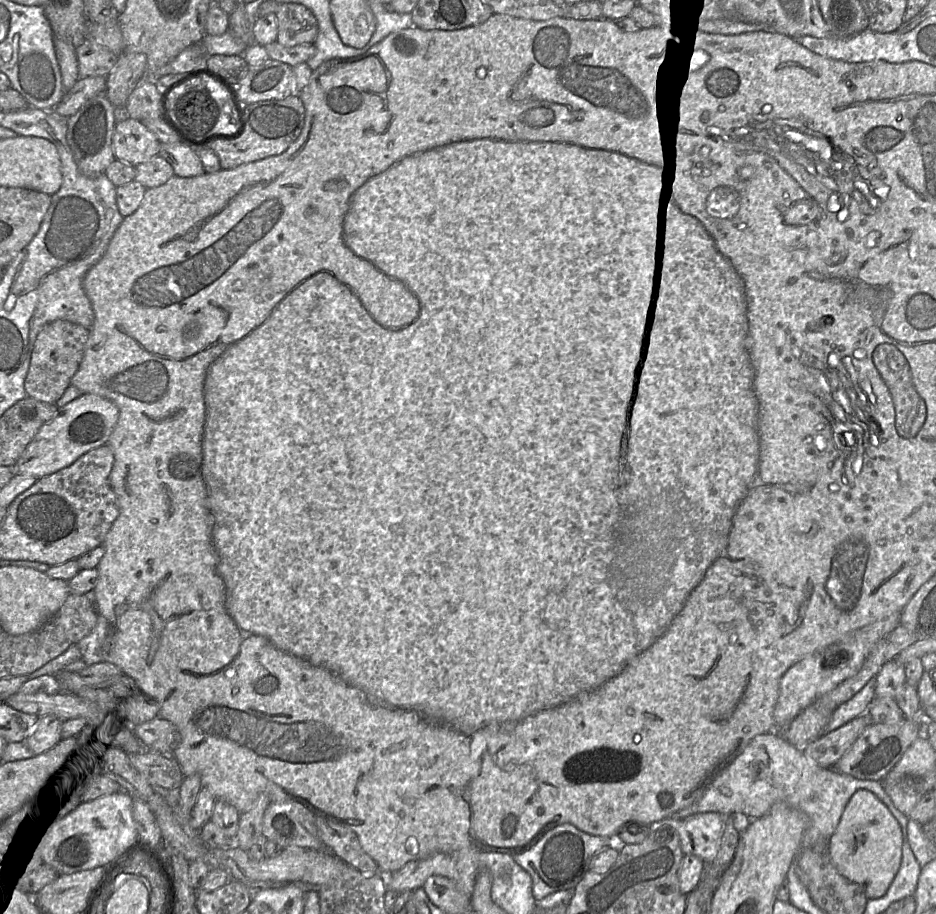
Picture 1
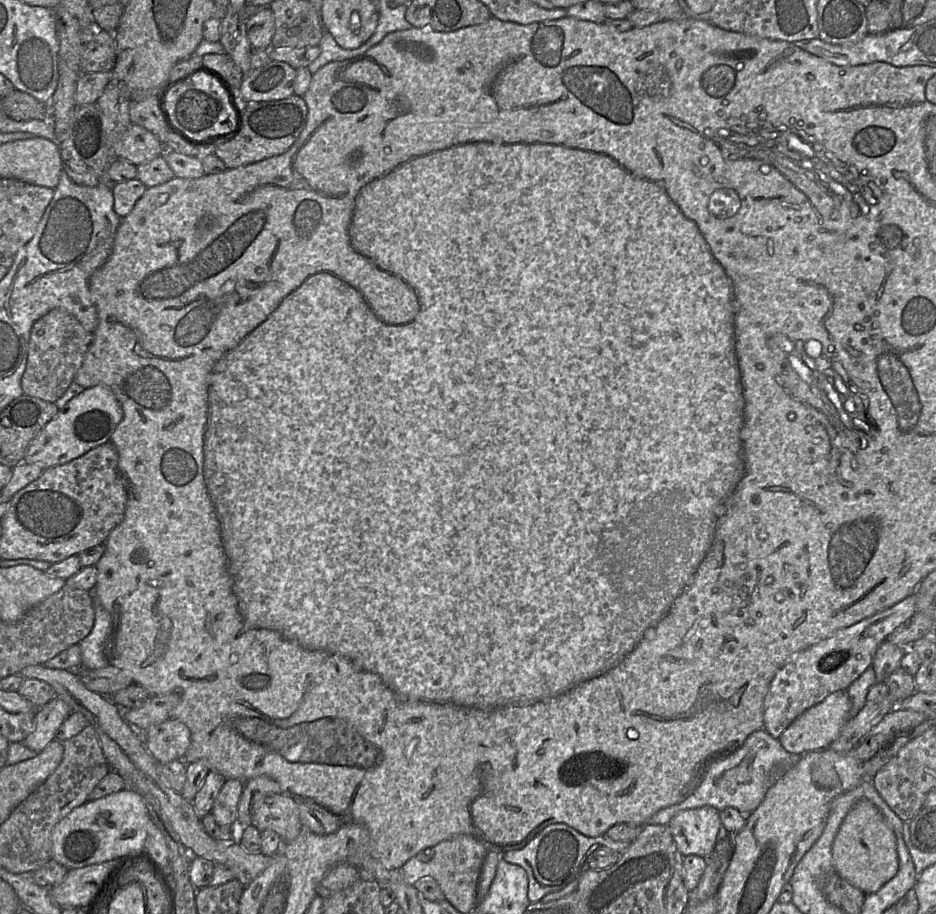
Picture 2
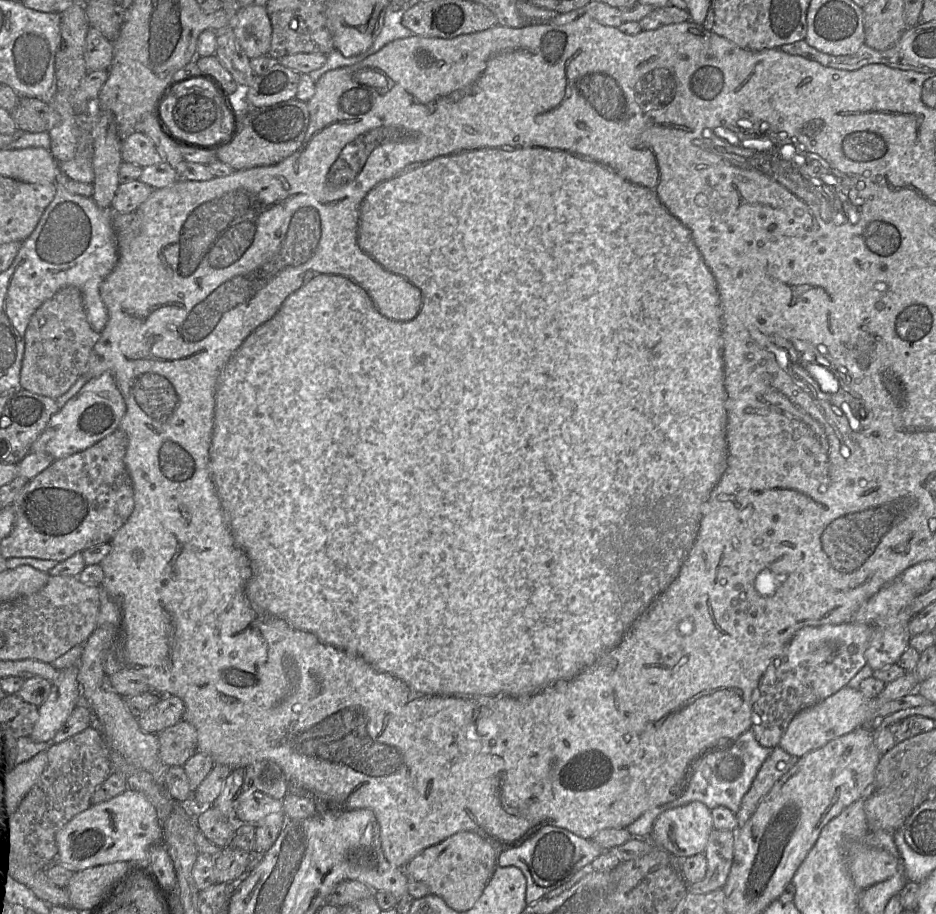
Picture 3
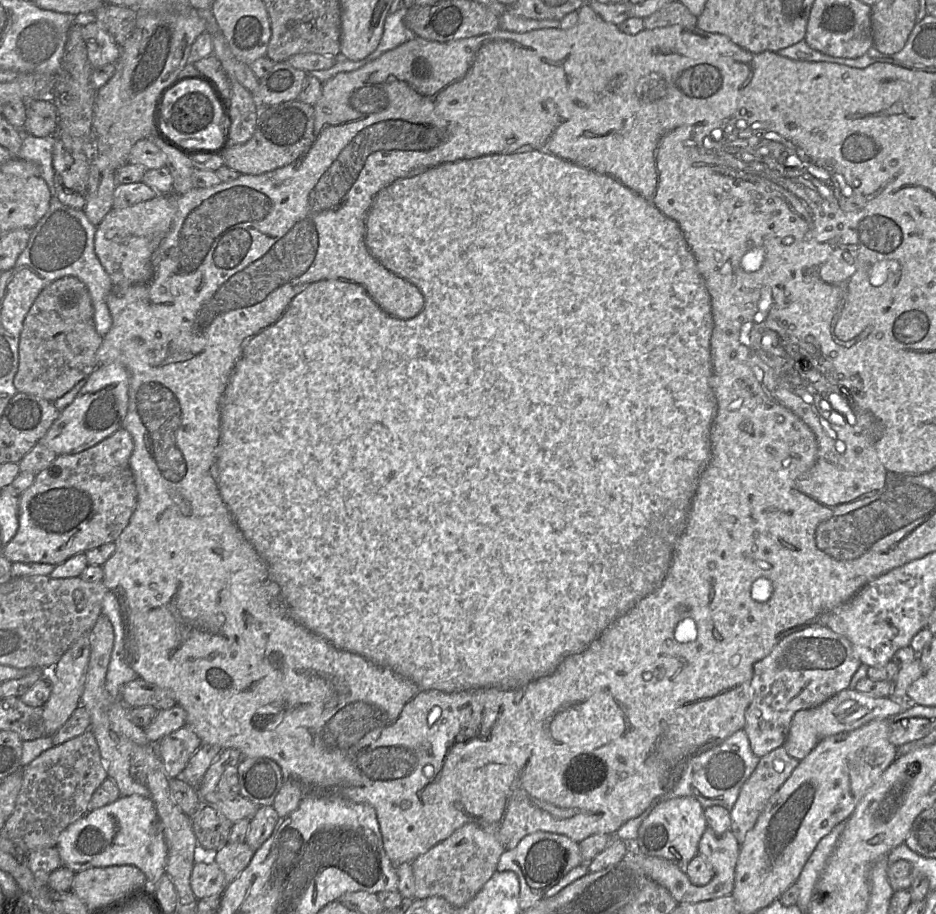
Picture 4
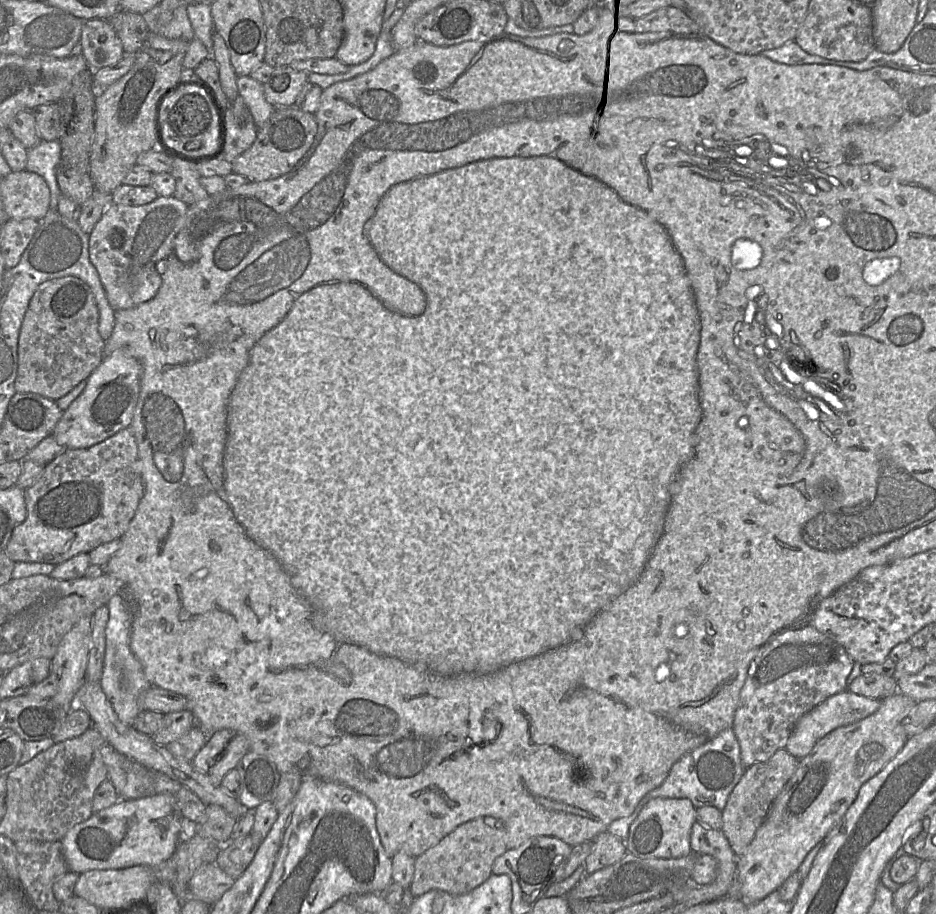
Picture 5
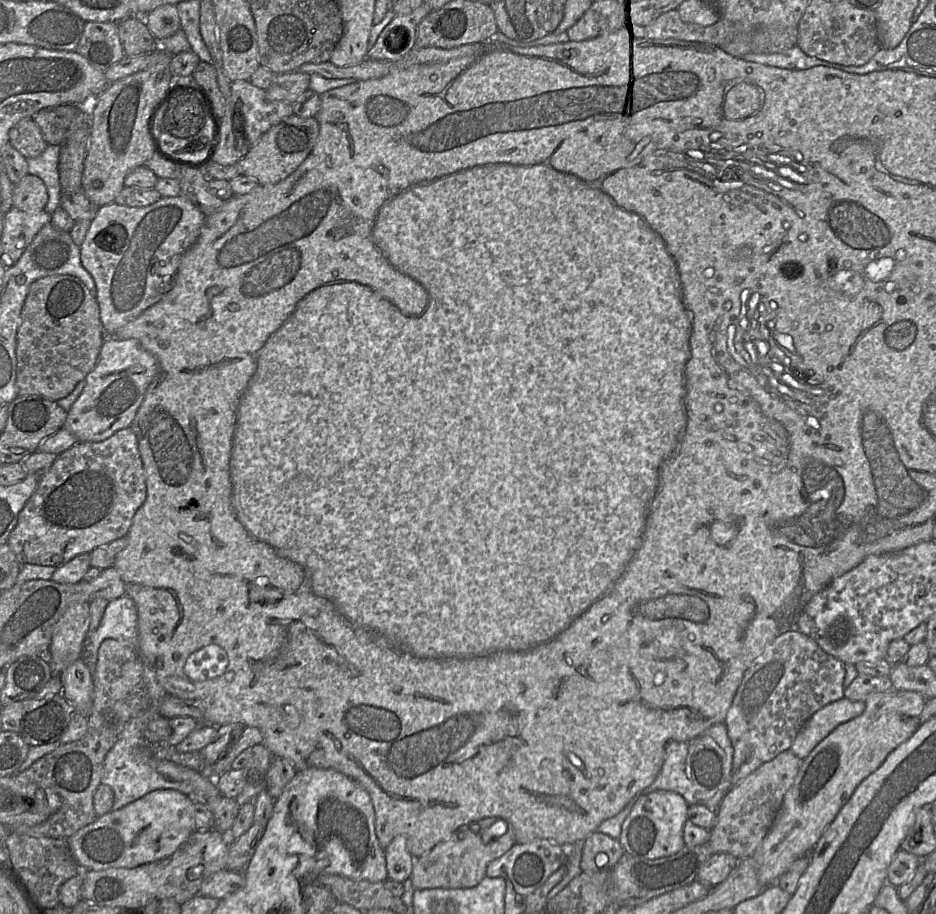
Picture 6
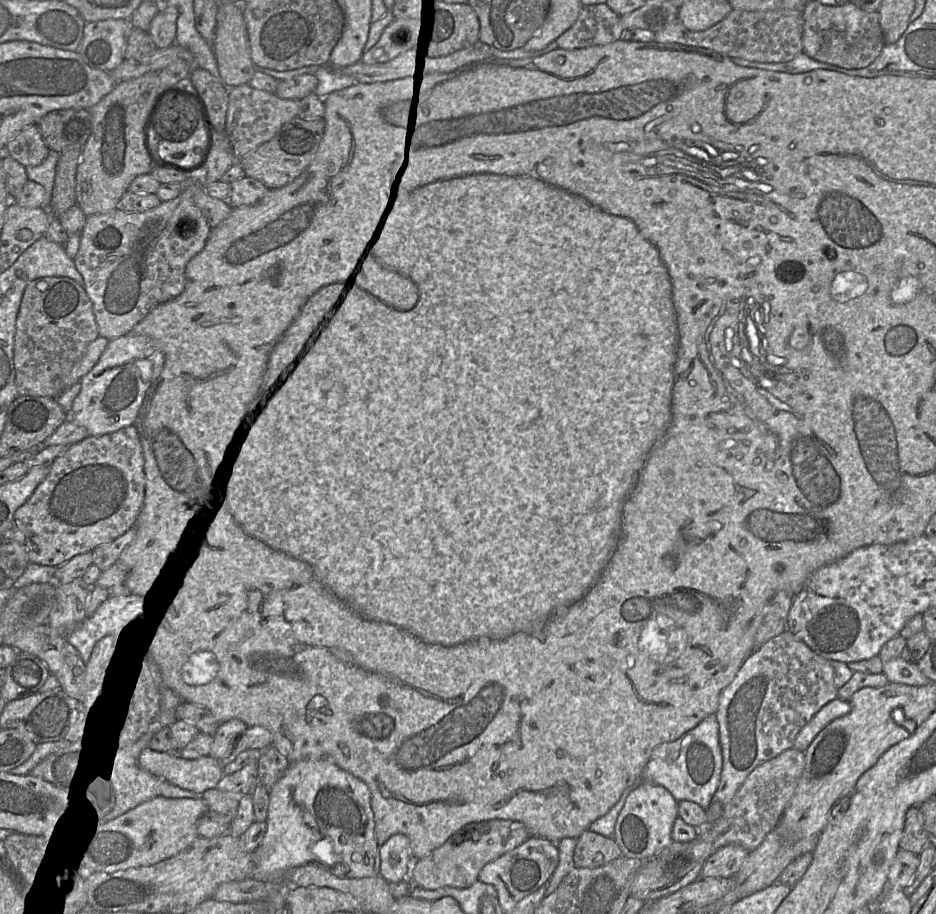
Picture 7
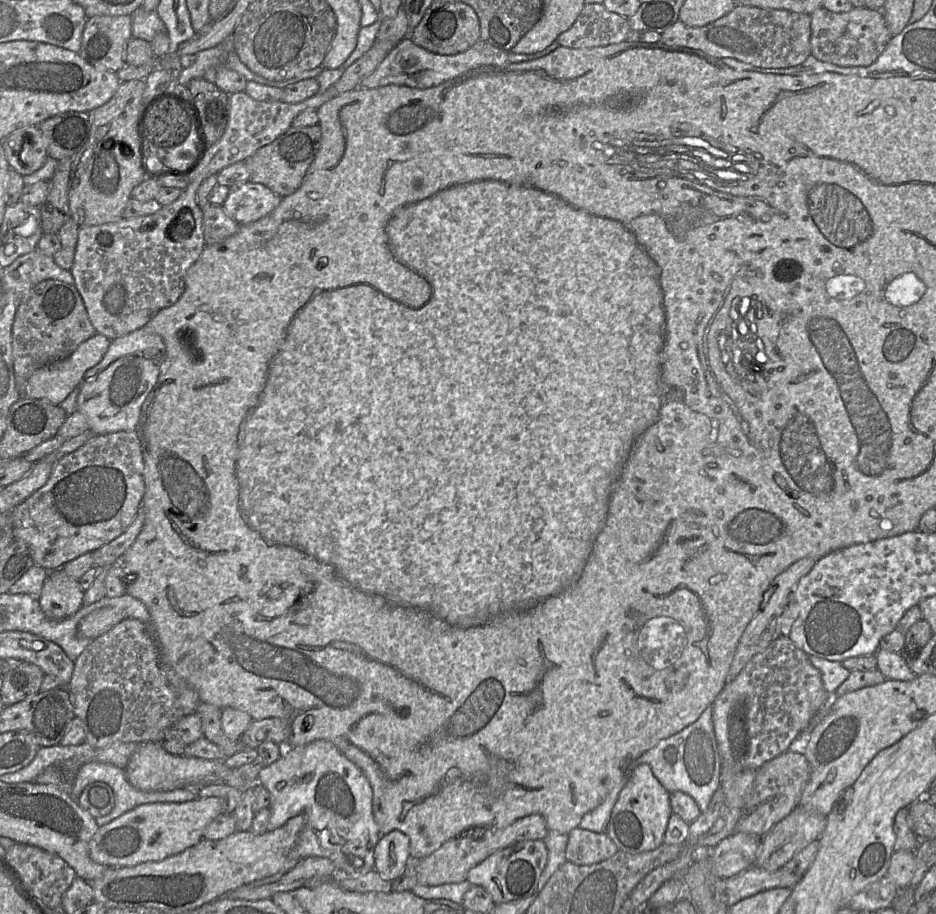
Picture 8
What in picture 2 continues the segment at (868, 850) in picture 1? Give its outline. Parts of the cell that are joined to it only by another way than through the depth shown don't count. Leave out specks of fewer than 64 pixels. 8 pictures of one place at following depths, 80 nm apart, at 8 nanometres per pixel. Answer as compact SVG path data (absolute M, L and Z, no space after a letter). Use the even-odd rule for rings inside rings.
M868 800L856 802L844 818L833 841L832 857L836 872L865 895L878 891L898 872L895 834Z

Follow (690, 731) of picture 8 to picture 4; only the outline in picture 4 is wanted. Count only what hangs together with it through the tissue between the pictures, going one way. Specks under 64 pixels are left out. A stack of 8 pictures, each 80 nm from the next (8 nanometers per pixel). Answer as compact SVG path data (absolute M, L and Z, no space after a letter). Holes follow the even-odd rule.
M736 731L719 745L691 758L668 797L693 797L704 809L719 805L730 811L737 801L741 787L751 776L759 761L760 758L751 750L749 738L745 731Z

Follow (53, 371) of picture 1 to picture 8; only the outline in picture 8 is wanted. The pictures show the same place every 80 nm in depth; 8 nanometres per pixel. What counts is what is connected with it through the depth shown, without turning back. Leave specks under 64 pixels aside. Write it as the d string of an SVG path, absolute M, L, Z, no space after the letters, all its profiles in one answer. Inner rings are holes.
M48 279L36 284L19 305L12 325L12 356L20 398L29 377L39 368L61 361L96 332L74 284Z

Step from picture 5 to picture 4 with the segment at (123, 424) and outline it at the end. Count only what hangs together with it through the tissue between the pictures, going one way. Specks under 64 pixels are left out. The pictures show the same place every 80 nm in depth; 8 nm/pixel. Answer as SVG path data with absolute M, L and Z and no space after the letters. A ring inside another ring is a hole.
M111 363L97 366L86 378L85 386L80 390L76 398L53 422L47 433L38 442L59 455L75 454L89 449L105 438L122 428L128 411L129 402L129 373L120 364Z

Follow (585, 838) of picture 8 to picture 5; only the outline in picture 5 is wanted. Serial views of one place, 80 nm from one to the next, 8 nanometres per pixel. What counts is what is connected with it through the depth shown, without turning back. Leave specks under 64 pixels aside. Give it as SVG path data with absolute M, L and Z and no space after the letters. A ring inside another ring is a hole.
M603 832L592 840L591 852L583 864L585 875L592 874L618 862L627 853L623 840Z

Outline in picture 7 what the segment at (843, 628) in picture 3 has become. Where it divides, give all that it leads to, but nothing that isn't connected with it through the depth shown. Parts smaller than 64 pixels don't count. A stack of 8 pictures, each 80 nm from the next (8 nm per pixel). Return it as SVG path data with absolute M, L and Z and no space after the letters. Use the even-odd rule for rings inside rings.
M788 630L757 647L745 660L734 680L721 693L715 714L719 724L723 767L719 786L706 810L707 823L704 828L721 818L727 804L756 767L793 748L801 729L824 705L837 698L834 674L829 660L813 652Z

